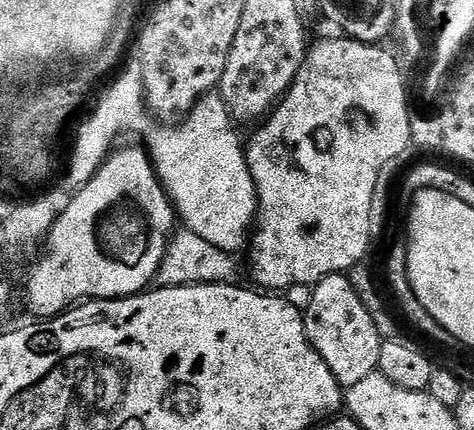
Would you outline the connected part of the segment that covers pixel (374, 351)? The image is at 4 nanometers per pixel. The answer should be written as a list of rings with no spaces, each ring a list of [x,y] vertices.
[[[346,273],[330,274],[315,283],[303,323],[312,348],[329,364],[329,372],[333,372],[340,387],[359,384],[365,376],[378,371],[384,339],[377,332],[377,324],[373,324],[373,316],[369,316],[365,304],[361,304],[361,296],[353,292],[353,284]]]

